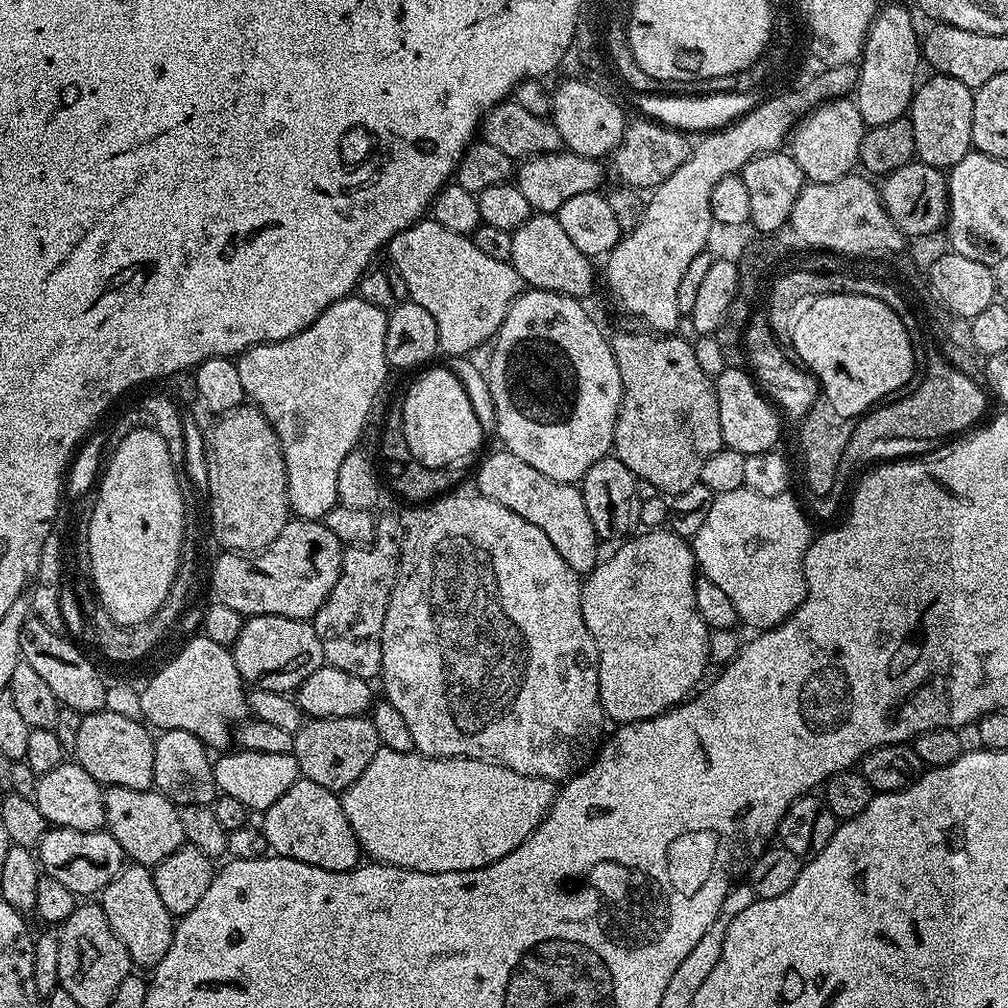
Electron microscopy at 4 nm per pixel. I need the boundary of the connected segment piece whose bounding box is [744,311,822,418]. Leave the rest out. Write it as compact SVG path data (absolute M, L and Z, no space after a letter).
M763 311L751 313L744 331L744 359L759 389L781 413L803 418L821 395L822 389L811 371L805 370L787 351L783 352L772 324Z

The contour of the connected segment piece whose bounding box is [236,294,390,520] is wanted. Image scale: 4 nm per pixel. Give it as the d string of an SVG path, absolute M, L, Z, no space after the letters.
M353 294L331 304L306 330L273 344L256 344L253 348L248 348L245 352L240 353L236 360L238 378L242 378L242 390L245 397L267 418L280 443L280 449L286 462L288 507L293 517L302 520L320 520L338 502L338 466L342 466L342 458L346 458L346 454L350 454L360 444L360 435L362 434L362 426L366 422L366 414L370 414L370 406L379 397L376 395L379 394L380 387L383 386L388 372L390 373L390 365L386 358L387 325L388 312L385 309L361 300L359 295Z

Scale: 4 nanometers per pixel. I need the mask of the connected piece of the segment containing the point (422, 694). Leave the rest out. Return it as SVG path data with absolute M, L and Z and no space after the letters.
M445 494L423 505L423 507L417 511L420 513L413 518L412 525L409 523L404 533L404 542L400 545L400 569L396 575L394 590L392 591L390 602L388 603L388 609L386 610L386 618L382 622L383 695L394 706L394 710L398 710L398 714L402 714L402 719L406 721L406 726L410 729L410 734L414 738L414 749L419 752L421 756L435 756L437 760L450 760L453 758L491 760L494 764L504 764L507 768L514 770L518 774L544 776L547 780L553 782L567 781L569 778L575 776L576 773L583 772L584 769L595 760L596 753L602 743L602 737L605 735L604 724L606 725L604 707L600 704L596 637L590 634L590 630L582 618L582 606L580 605L581 577L574 570L570 570L570 566L566 566L566 558L562 558L562 554L558 554L558 550L554 550L554 542L550 542L550 538L546 538L546 534L542 534L542 530L538 530L538 526L534 526L534 522L526 522L526 518L514 514L514 510L506 510L506 506L498 506L498 502L494 502L485 496L479 494L471 494L472 496L456 495L457 494Z

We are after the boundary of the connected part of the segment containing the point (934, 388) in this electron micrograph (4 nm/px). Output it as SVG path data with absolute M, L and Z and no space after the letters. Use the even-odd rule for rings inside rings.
M929 351L927 362L924 377L917 389L897 395L873 407L857 419L854 432L850 435L850 442L842 454L841 469L855 469L858 454L861 454L866 446L872 445L879 439L916 438L940 442L943 441L943 436L953 435L952 437L955 437L957 434L967 433L977 423L975 420L983 414L984 407L987 406L989 400L985 389L977 381L962 374L962 370L958 370L944 359L939 351ZM955 432L960 433L955 434Z

